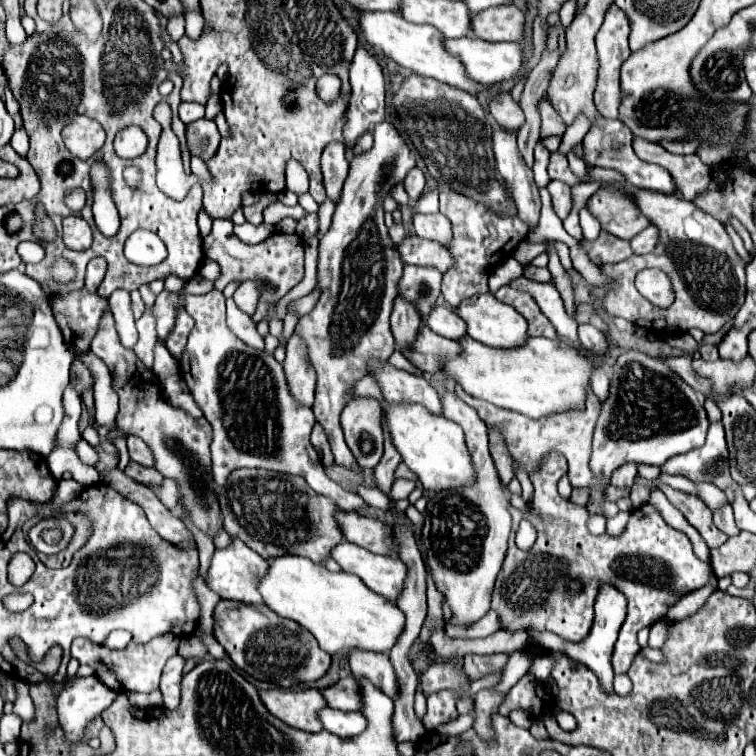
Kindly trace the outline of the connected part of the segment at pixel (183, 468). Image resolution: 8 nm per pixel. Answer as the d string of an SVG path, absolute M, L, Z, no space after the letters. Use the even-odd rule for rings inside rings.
M112 314L104 316L104 328L96 334L90 348L112 372L112 384L120 396L120 412L116 416L118 428L124 428L128 434L140 436L156 456L156 470L166 478L174 478L180 484L180 506L190 514L192 522L204 530L206 534L214 536L216 528L222 526L220 508L216 500L216 482L210 474L210 436L212 428L208 420L192 420L186 412L172 408L162 392L158 378L148 372L136 358L136 354L124 348L116 336Z

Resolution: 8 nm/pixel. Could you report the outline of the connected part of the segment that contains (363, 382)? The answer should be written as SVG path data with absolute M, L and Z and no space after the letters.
M364 376L360 378L356 384L354 384L354 396L352 398L378 398L378 400L384 400L380 396L380 388L376 388L376 382L372 382L370 376Z

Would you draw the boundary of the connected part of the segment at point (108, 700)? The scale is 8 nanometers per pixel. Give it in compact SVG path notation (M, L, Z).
M74 678L64 684L58 694L58 720L68 740L82 738L88 722L118 698L118 692L102 684L100 678Z

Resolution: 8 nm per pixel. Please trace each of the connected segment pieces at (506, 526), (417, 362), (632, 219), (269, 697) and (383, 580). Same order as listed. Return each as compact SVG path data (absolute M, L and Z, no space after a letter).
M446 392L442 406L442 414L448 420L460 424L466 434L466 446L472 456L476 480L464 488L440 490L428 500L424 512L422 544L428 554L436 588L446 596L454 612L454 624L466 626L480 620L490 610L490 594L506 556L506 546L512 530L510 492L502 484L494 460L488 452L486 424L478 418L476 410L458 400L452 392Z
M420 326L416 340L412 342L410 348L402 350L402 354L422 372L434 374L438 372L436 364L440 360L444 360L444 356L454 356L460 352L458 342L448 340L444 336L438 336L436 332L432 332L428 326Z
M600 188L592 194L586 206L604 232L622 240L632 240L632 236L648 226L648 220L640 216L640 210L632 204L632 200L628 200L628 196L620 196L620 192L612 192L608 188Z
M282 688L260 690L260 700L272 716L276 716L278 720L282 720L292 728L304 732L322 730L322 724L318 720L318 710L326 706L326 700L314 688L304 688L296 692Z
M340 542L332 548L330 558L334 558L344 572L356 574L372 592L396 600L406 578L406 566L398 558L372 554L350 542Z

